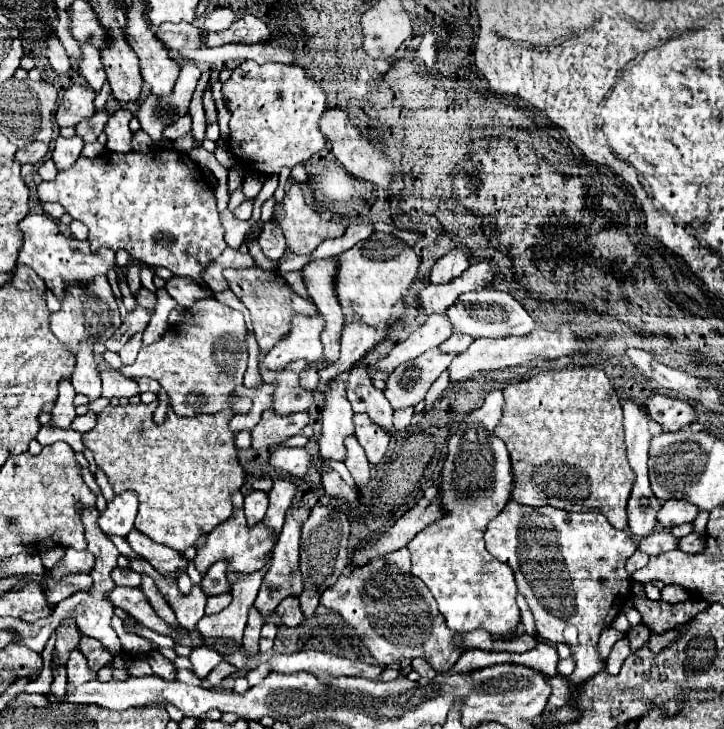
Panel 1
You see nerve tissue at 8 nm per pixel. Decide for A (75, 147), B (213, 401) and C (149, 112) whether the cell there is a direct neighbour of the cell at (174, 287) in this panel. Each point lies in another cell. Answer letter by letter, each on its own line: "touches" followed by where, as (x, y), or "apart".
A: apart
B: touches (196, 300)
C: apart

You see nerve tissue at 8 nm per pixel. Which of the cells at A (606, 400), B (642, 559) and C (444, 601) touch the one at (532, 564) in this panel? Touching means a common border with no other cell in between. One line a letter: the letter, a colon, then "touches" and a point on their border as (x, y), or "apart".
A: touches (571, 511)
B: touches (625, 564)
C: touches (493, 554)

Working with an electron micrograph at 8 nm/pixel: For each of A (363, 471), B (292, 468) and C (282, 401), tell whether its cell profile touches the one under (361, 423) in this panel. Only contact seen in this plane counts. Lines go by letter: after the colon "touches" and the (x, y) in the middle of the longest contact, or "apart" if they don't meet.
A: touches (363, 449)
B: apart
C: apart

